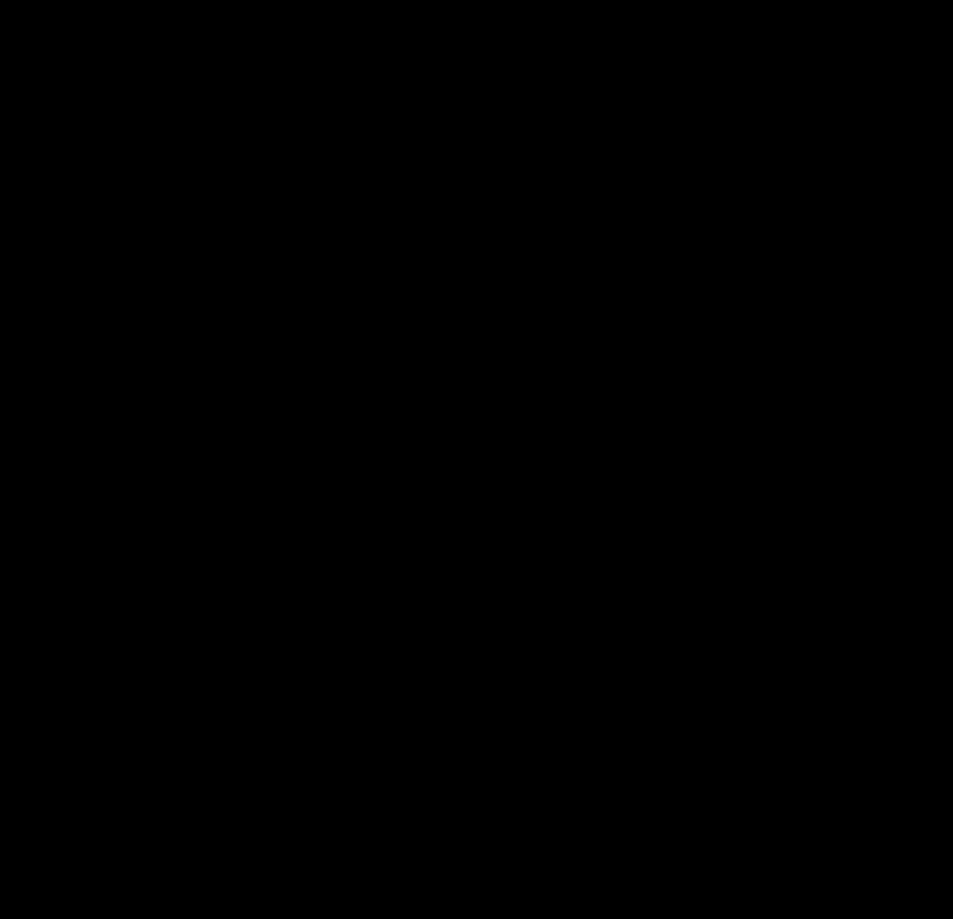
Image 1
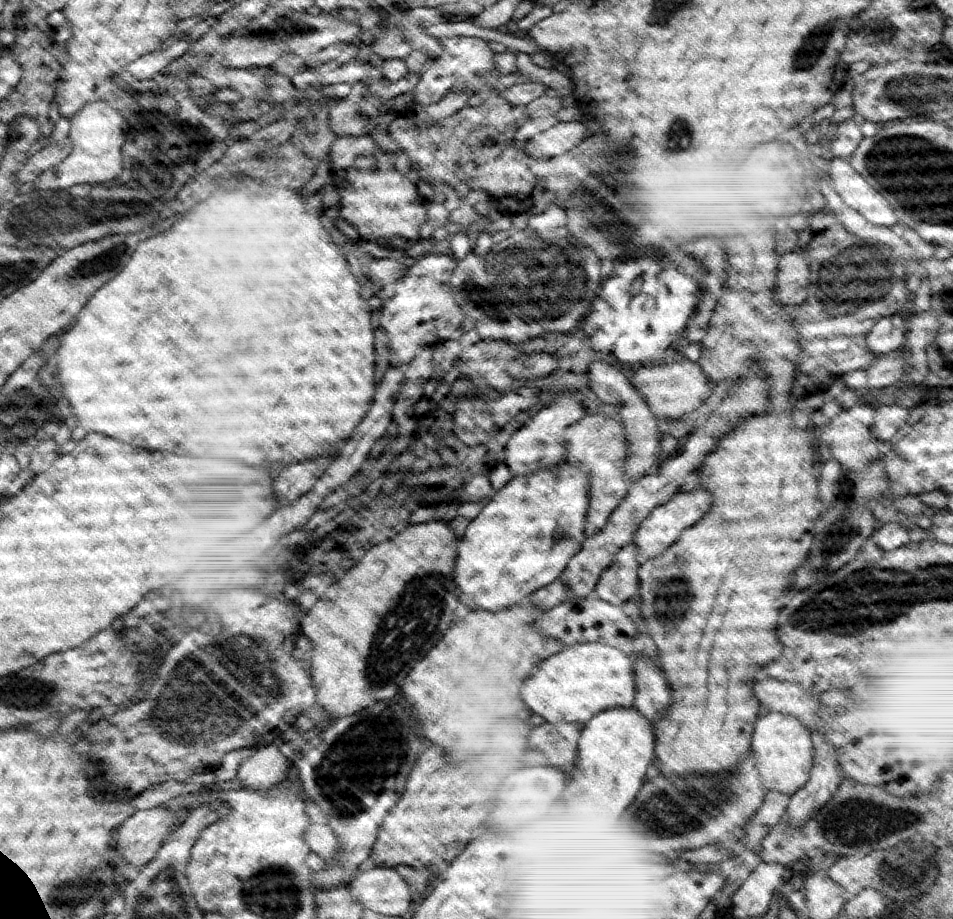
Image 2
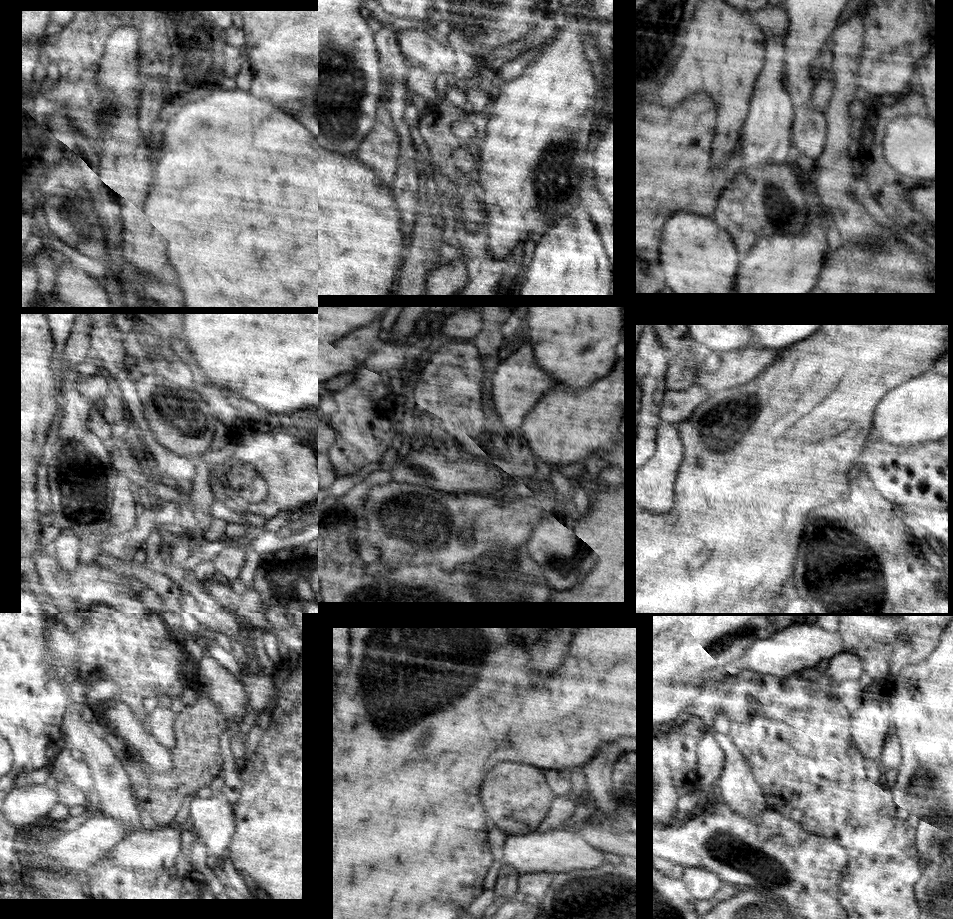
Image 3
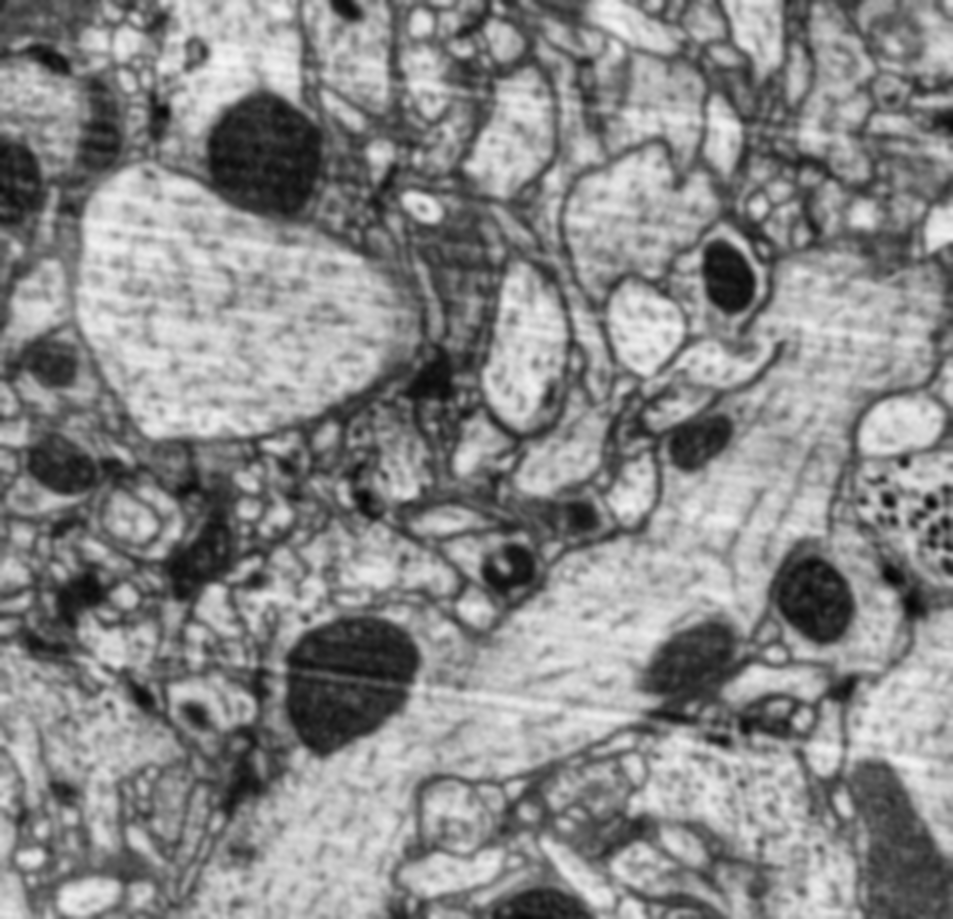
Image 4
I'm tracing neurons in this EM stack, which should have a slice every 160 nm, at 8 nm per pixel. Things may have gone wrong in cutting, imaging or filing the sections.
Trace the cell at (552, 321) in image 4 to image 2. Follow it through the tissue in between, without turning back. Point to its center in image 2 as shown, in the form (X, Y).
(521, 542)

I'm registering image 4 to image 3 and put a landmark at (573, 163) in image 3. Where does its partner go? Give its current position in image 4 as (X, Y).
(528, 238)

